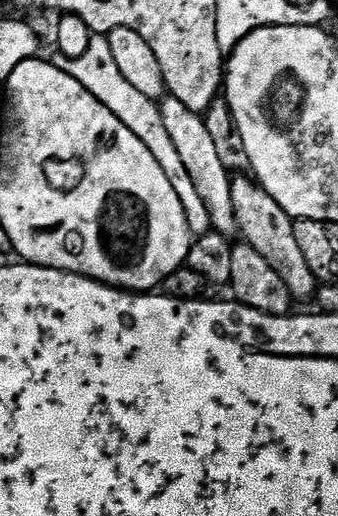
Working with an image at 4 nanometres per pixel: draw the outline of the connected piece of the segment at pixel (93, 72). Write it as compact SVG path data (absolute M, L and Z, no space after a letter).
M92 34L89 49L85 49L81 57L70 59L56 54L53 62L57 69L69 73L69 77L77 77L77 81L81 81L81 85L85 85L85 89L89 89L89 93L93 93L93 97L97 97L97 101L101 101L101 105L105 105L105 109L109 109L109 113L113 113L113 117L117 117L117 121L121 121L125 129L131 130L144 143L145 149L149 149L149 153L153 153L153 157L159 159L165 177L169 177L181 206L185 208L185 221L192 236L206 235L212 230L209 209L205 209L205 201L201 201L201 197L197 194L197 188L193 186L193 177L189 177L184 163L173 157L173 148L165 141L163 128L159 122L158 106L153 105L153 100L145 97L145 93L133 89L133 85L129 85L125 77L121 77L121 69L117 69L117 61L113 61L113 53L109 50L109 41L102 35Z

